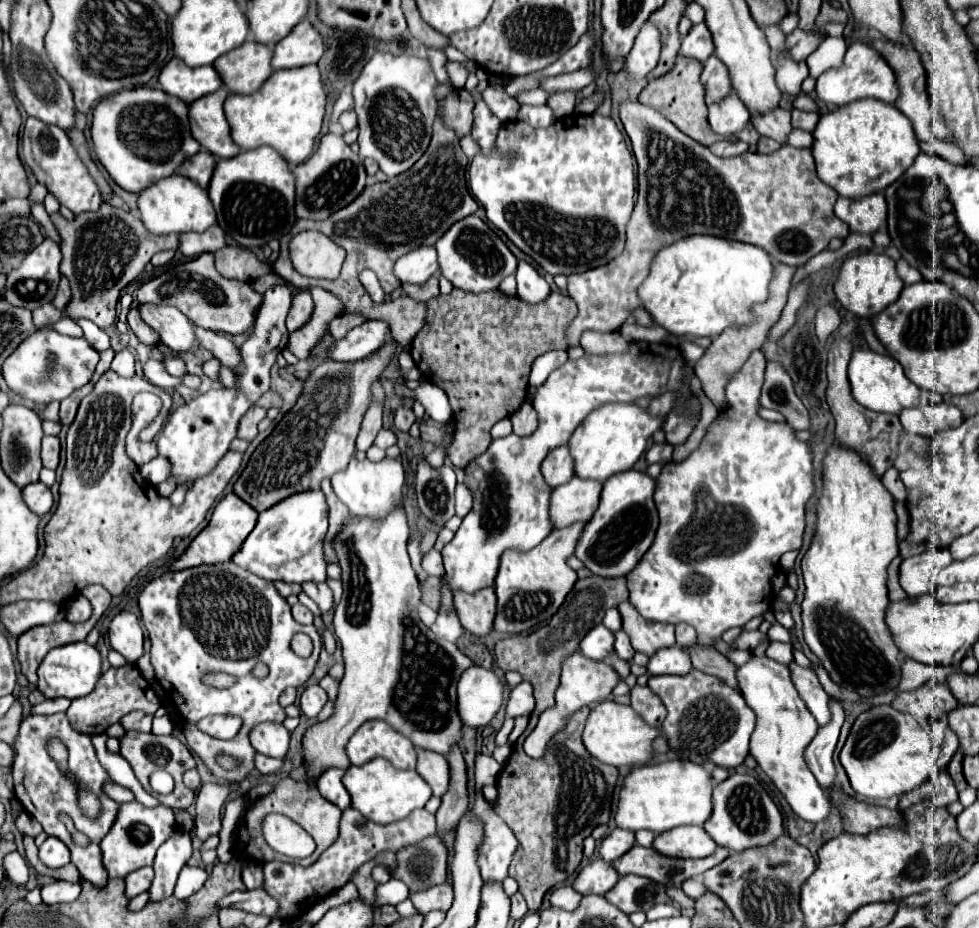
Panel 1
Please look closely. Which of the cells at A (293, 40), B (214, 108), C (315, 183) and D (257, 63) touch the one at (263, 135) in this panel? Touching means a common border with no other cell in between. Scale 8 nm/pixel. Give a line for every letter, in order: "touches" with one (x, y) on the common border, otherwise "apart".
A: touches (296, 66)
B: touches (229, 125)
C: touches (311, 153)
D: touches (255, 91)

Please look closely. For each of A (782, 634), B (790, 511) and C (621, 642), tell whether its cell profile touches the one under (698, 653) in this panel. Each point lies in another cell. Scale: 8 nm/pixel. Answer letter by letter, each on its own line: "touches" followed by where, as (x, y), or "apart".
A: apart
B: touches (704, 644)
C: apart

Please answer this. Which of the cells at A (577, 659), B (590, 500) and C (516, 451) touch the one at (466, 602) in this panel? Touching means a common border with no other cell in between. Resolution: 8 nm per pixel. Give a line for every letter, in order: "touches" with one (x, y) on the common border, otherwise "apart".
A: apart
B: apart
C: touches (474, 592)

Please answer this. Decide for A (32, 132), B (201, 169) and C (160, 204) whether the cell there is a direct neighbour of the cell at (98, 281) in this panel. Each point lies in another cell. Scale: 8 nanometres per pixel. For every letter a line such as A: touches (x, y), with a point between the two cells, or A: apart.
A: touches (90, 210)
B: apart
C: touches (150, 230)

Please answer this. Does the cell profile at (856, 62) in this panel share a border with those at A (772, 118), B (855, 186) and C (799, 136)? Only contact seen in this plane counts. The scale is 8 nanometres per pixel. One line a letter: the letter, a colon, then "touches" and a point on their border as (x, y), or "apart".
A: apart
B: touches (862, 98)
C: apart

